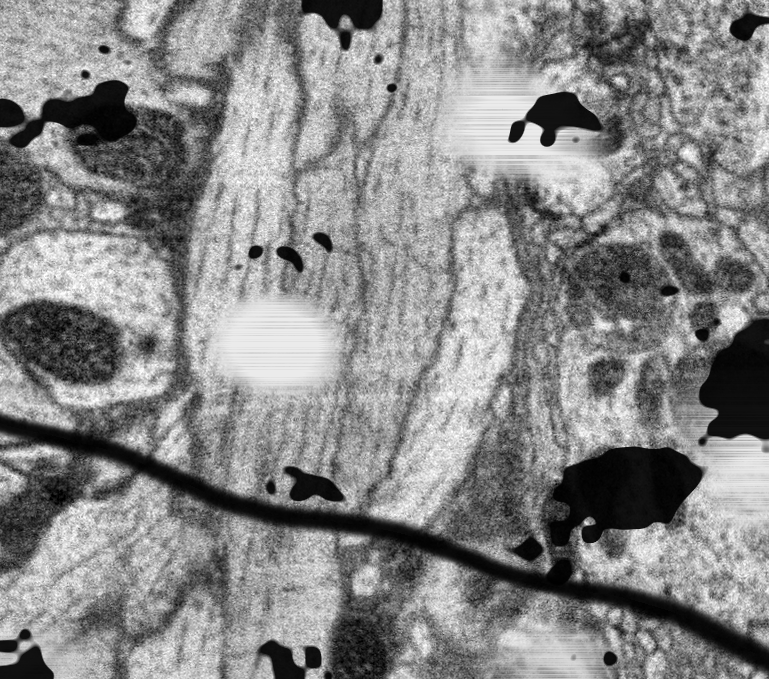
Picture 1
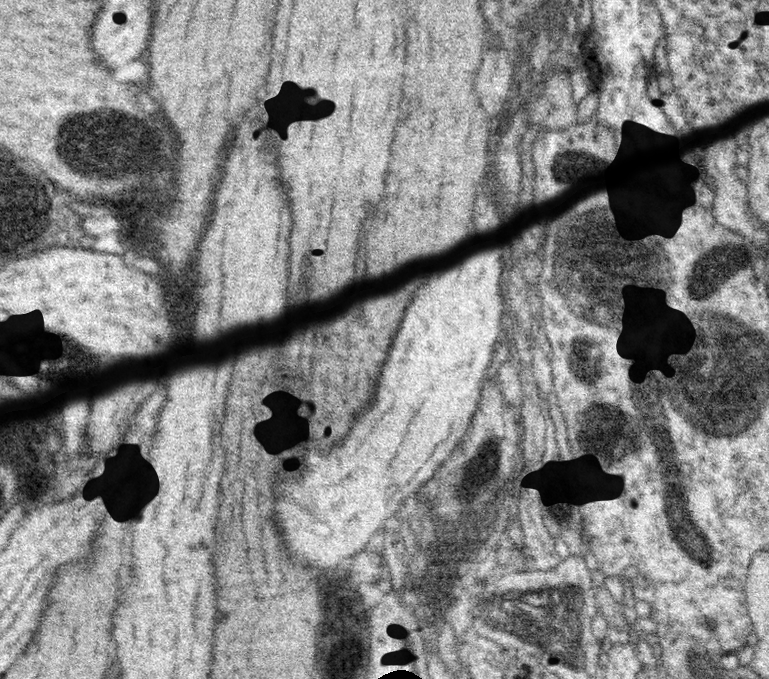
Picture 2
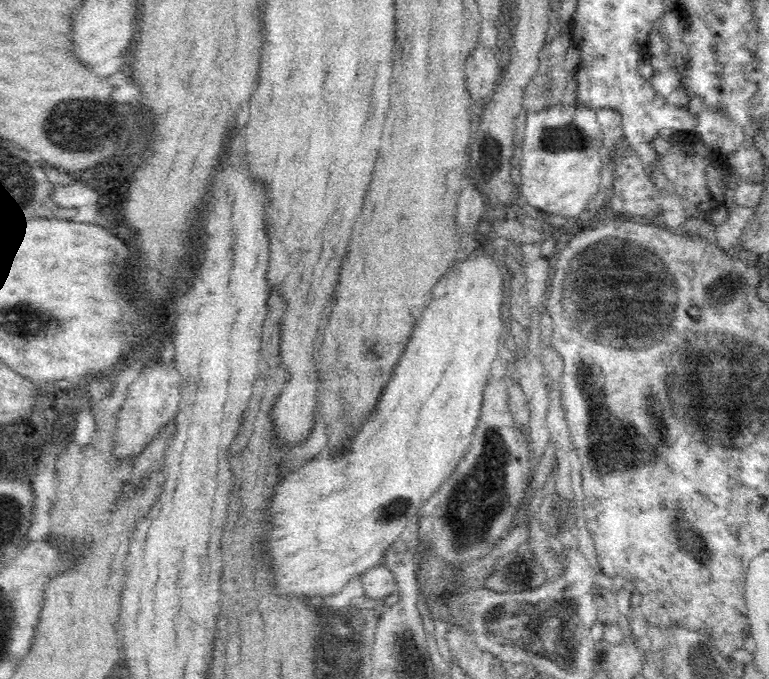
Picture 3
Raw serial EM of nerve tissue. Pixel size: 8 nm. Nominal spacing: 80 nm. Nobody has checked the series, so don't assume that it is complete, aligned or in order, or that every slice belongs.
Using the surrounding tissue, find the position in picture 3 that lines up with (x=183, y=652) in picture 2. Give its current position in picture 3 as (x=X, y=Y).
(x=188, y=664)

